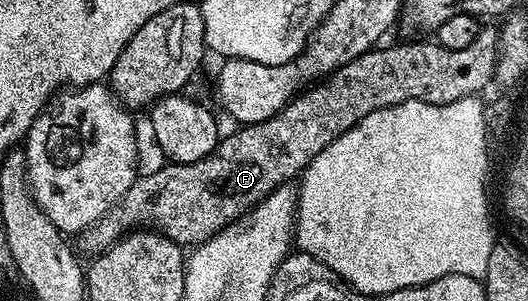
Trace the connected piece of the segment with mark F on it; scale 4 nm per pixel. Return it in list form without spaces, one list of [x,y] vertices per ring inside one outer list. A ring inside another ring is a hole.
[[[480,27],[479,33],[473,38],[473,42],[469,42],[469,46],[465,46],[465,50],[442,48],[438,42],[407,43],[411,44],[395,44],[392,48],[376,46],[370,52],[361,54],[353,62],[330,73],[325,82],[316,83],[302,94],[296,95],[291,103],[282,108],[273,118],[260,124],[240,127],[235,130],[239,132],[231,132],[228,136],[226,133],[220,139],[218,146],[203,160],[184,164],[167,162],[164,163],[164,168],[159,168],[148,176],[136,175],[133,186],[125,190],[123,197],[96,224],[91,224],[84,232],[78,233],[77,240],[80,248],[78,251],[91,252],[90,254],[108,252],[128,232],[146,228],[168,236],[173,243],[180,246],[201,245],[206,240],[212,240],[222,228],[250,212],[273,189],[294,181],[294,176],[298,172],[300,175],[311,163],[313,157],[321,154],[321,150],[325,150],[329,142],[348,132],[354,124],[359,124],[361,118],[382,108],[397,106],[410,100],[425,103],[433,100],[436,104],[457,102],[466,96],[482,93],[482,88],[487,83],[489,85],[492,83],[495,75],[495,53],[499,51],[499,38],[494,27]]]

